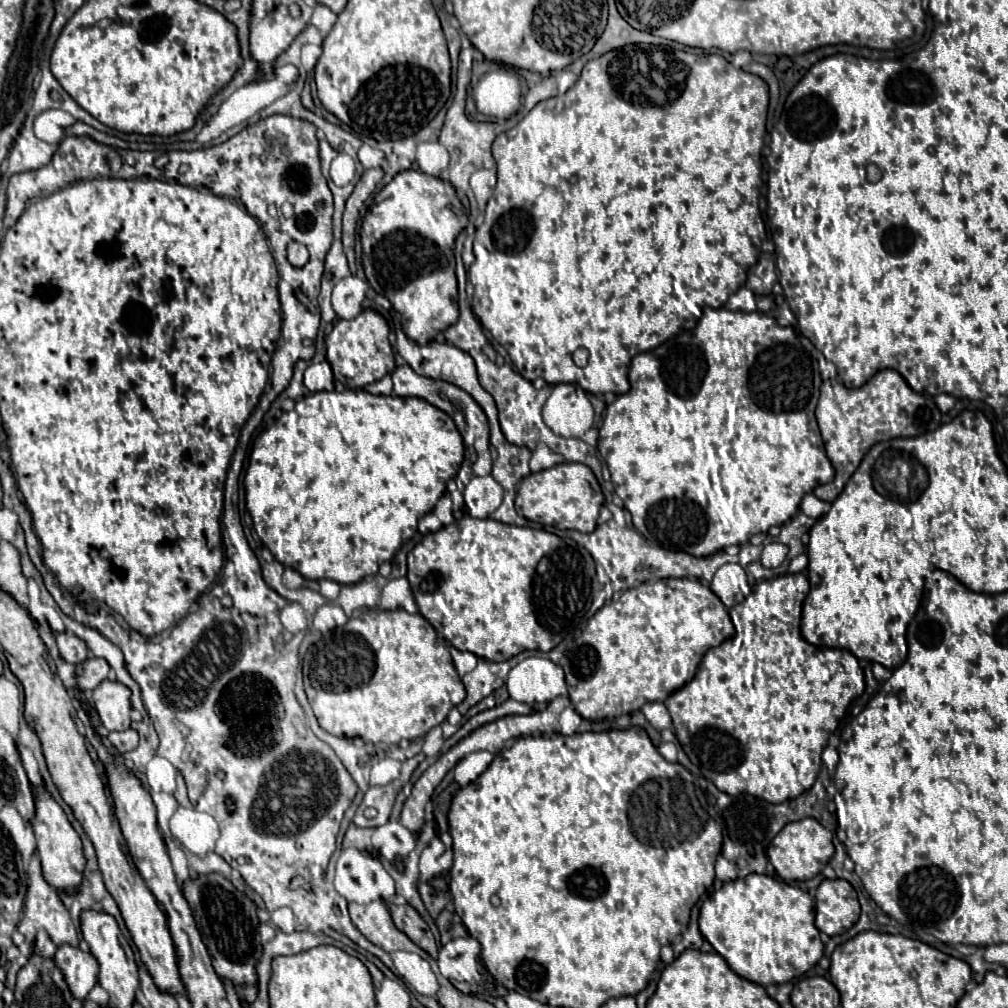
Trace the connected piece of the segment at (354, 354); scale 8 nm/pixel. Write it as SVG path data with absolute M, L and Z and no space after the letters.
M365 309L349 321L335 321L333 331L327 335L327 361L331 363L335 379L351 389L364 388L365 385L393 373L397 365L389 343L387 321L373 309Z

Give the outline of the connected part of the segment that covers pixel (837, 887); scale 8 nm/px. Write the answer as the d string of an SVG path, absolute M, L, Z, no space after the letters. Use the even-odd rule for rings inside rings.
M825 879L817 889L815 925L827 935L839 935L859 919L857 893L845 879Z

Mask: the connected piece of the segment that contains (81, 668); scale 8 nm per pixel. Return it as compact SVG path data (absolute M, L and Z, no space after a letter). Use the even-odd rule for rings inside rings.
M89 657L83 663L75 665L75 683L81 691L93 691L101 681L107 679L109 665L105 659Z

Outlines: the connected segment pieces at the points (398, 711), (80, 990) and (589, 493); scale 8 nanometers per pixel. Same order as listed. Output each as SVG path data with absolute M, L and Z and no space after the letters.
M367 609L367 611L361 611L359 615L351 617L343 627L339 629L333 629L329 631L327 635L323 635L317 643L313 643L307 651L307 655L303 657L303 685L305 685L305 693L307 693L307 699L313 707L313 713L319 721L319 725L331 733L331 735L337 735L337 737L361 737L363 741L367 743L385 743L387 747L389 745L397 745L401 739L419 739L423 737L431 727L435 725L441 725L445 719L447 719L447 713L451 707L457 707L463 699L465 699L465 687L461 683L461 677L457 675L455 671L455 665L453 665L453 659L449 655L449 649L445 647L445 639L441 635L437 635L437 631L431 627L431 623L415 613L405 613L405 611L383 611L383 609Z
M61 945L55 953L55 965L63 973L71 995L79 1001L83 1001L97 983L99 963L91 953L83 953L79 947Z
M561 463L551 469L527 475L521 481L515 499L515 509L525 519L557 529L577 529L581 533L591 533L595 529L601 505L601 487L593 471L583 463Z

